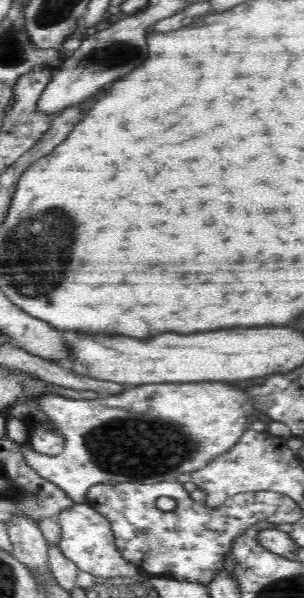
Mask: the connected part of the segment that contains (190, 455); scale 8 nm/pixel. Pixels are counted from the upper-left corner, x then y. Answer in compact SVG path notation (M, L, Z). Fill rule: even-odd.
M200 381L200 382L169 382L169 383L158 383L158 384L144 384L138 386L138 388L131 386L134 390L126 390L117 396L101 397L92 400L72 400L60 397L58 395L45 395L40 399L36 400L38 408L47 414L49 418L57 425L59 430L62 430L63 436L65 437L65 447L61 453L54 456L36 454L35 450L31 447L24 447L22 443L22 455L25 456L27 466L34 469L38 475L42 478L58 485L72 501L76 503L87 502L88 495L90 494L91 487L100 483L112 482L117 483L139 483L149 482L154 484L156 481L172 481L175 480L180 474L186 474L186 472L194 472L199 469L205 468L211 461L214 461L218 456L228 452L238 440L240 436L244 434L244 430L248 429L249 419L257 419L259 416L258 412L255 412L252 406L249 406L248 401L249 394L242 390L240 386L234 386L235 382L225 383L212 382L212 381Z

